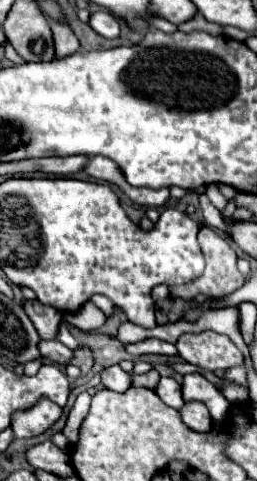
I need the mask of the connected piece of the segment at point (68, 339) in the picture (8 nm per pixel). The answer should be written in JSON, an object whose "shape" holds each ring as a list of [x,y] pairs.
{"shape":[[[61,321],[59,326],[59,333],[57,334],[56,340],[63,343],[71,350],[75,350],[80,346],[78,340],[70,333],[65,321]]]}

